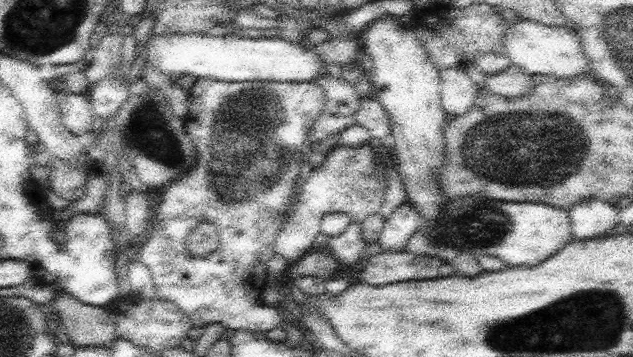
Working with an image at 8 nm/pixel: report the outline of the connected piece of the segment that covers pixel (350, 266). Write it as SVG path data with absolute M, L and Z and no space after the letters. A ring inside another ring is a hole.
M353 222L346 231L330 238L328 248L335 253L338 263L345 267L346 275L358 273L370 257L383 252L379 241L367 243L364 239L362 225ZM364 253L368 254L368 259L362 262L360 255Z

